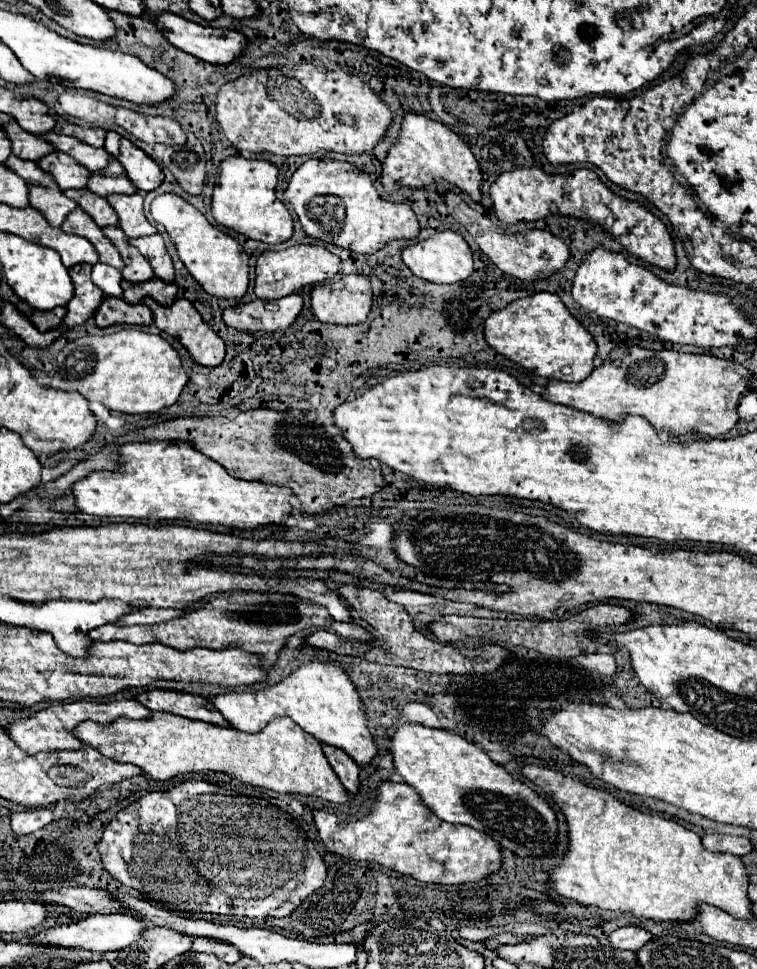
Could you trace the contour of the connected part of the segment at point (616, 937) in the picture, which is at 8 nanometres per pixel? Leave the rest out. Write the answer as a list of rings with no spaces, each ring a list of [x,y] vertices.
[[[624,926],[624,928],[618,928],[614,930],[610,936],[608,936],[608,942],[614,946],[614,948],[620,948],[620,950],[638,950],[642,948],[648,940],[652,938],[652,934],[648,930],[644,930],[642,926]]]

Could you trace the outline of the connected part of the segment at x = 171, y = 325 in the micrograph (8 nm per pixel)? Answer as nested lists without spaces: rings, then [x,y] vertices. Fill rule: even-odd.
[[[144,298],[142,300],[150,310],[152,310],[152,316],[154,316],[154,324],[170,334],[170,336],[176,336],[190,352],[190,356],[194,358],[194,362],[202,364],[202,366],[218,366],[222,360],[224,360],[224,354],[226,354],[226,348],[224,348],[224,342],[222,338],[202,320],[202,316],[196,312],[196,308],[184,300],[184,298],[178,298],[172,306],[160,306],[156,300],[152,298]]]

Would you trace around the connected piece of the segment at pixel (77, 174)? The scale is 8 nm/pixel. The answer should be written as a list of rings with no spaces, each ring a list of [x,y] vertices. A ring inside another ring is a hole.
[[[52,152],[44,158],[40,158],[38,166],[42,170],[46,170],[48,174],[52,174],[62,190],[86,188],[88,176],[92,176],[86,168],[80,168],[80,164],[76,164],[72,160],[72,156],[64,154],[64,152]]]

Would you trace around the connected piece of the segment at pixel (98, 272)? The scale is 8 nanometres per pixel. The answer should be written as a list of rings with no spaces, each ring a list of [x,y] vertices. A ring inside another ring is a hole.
[[[94,264],[92,266],[92,282],[102,290],[104,296],[122,296],[122,288],[120,288],[120,280],[122,274],[120,270],[108,266],[108,264]]]

